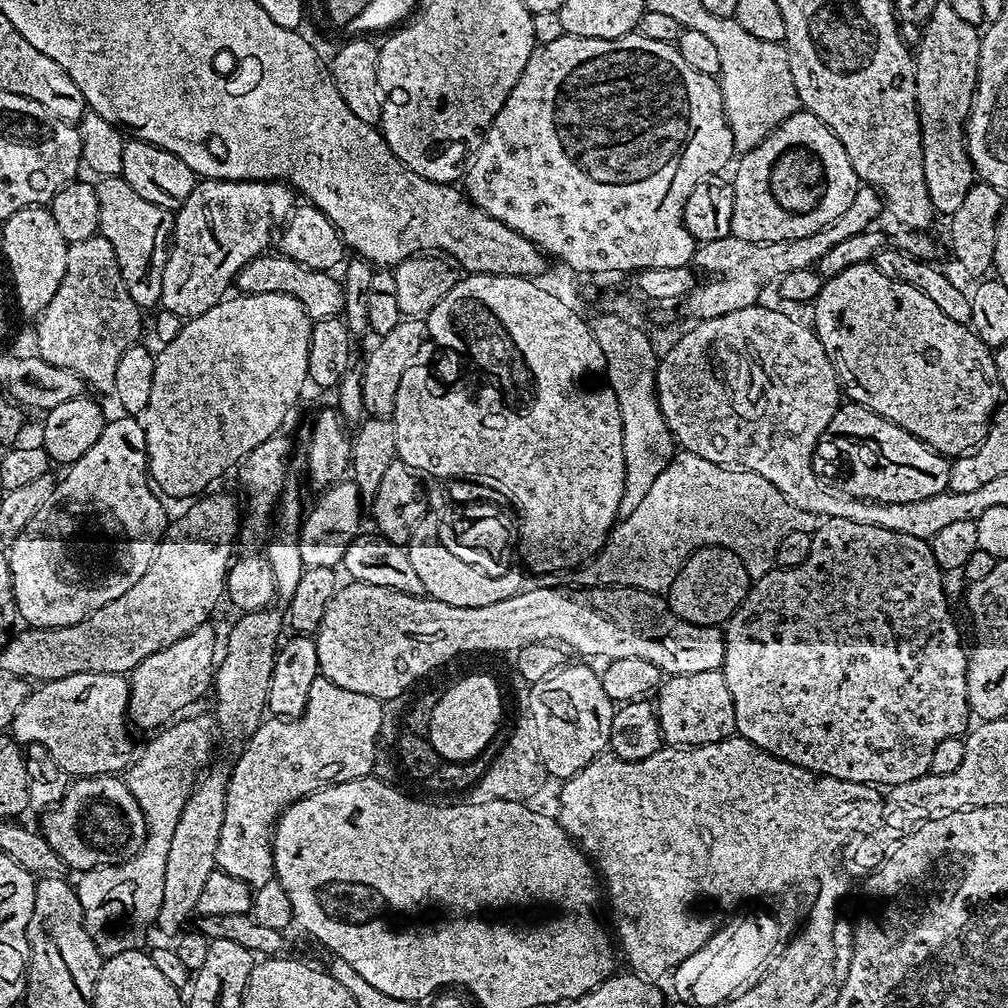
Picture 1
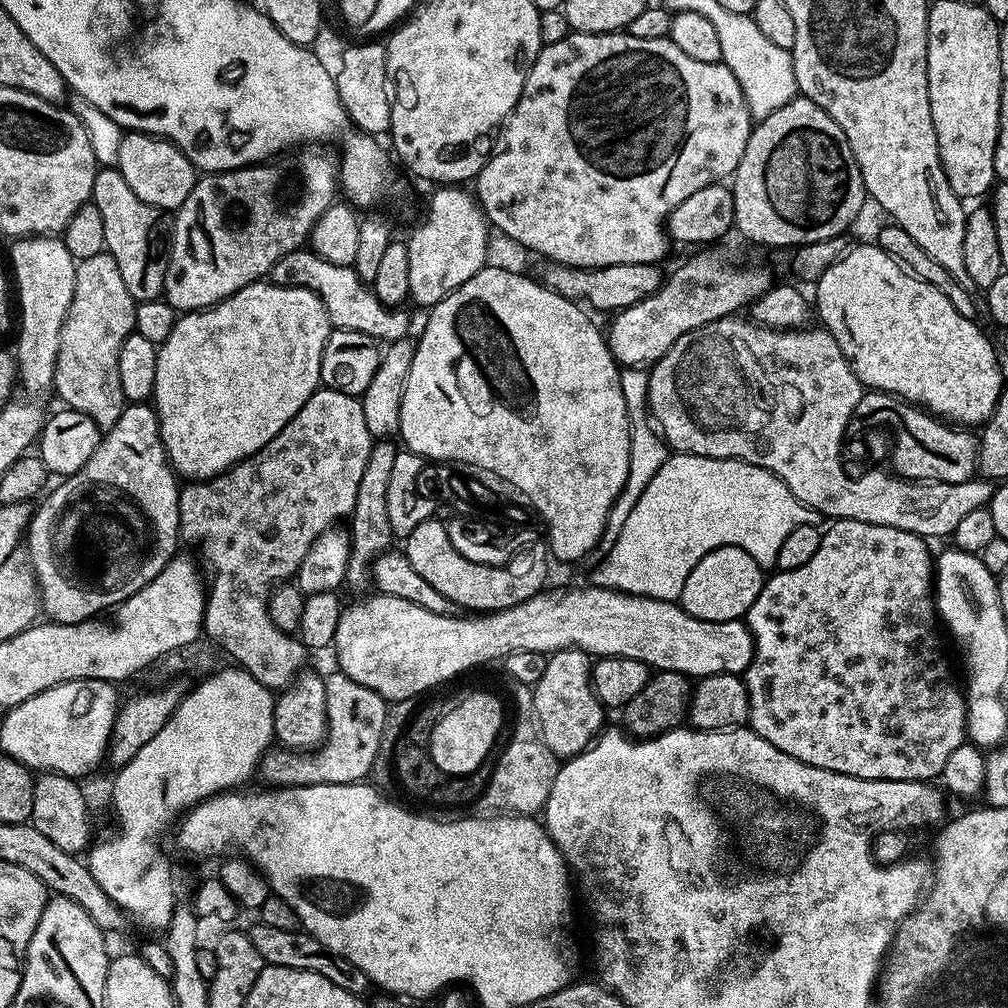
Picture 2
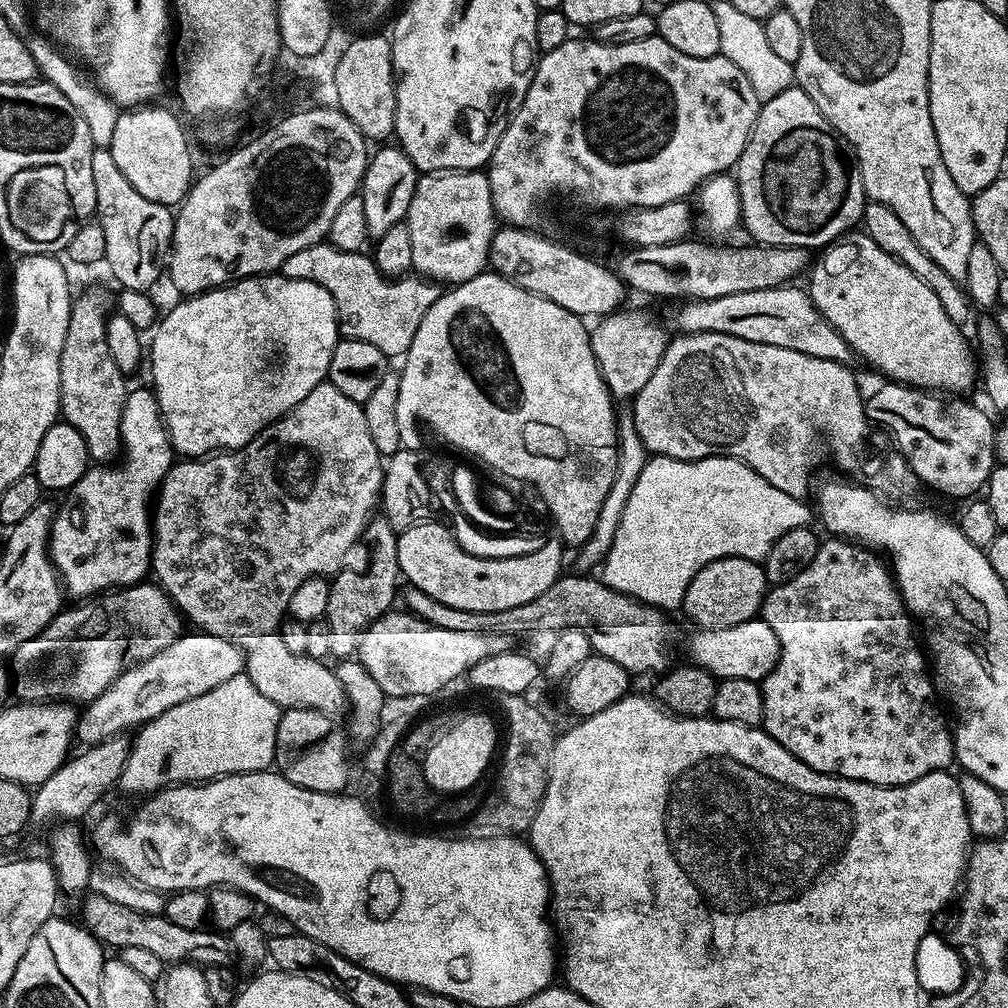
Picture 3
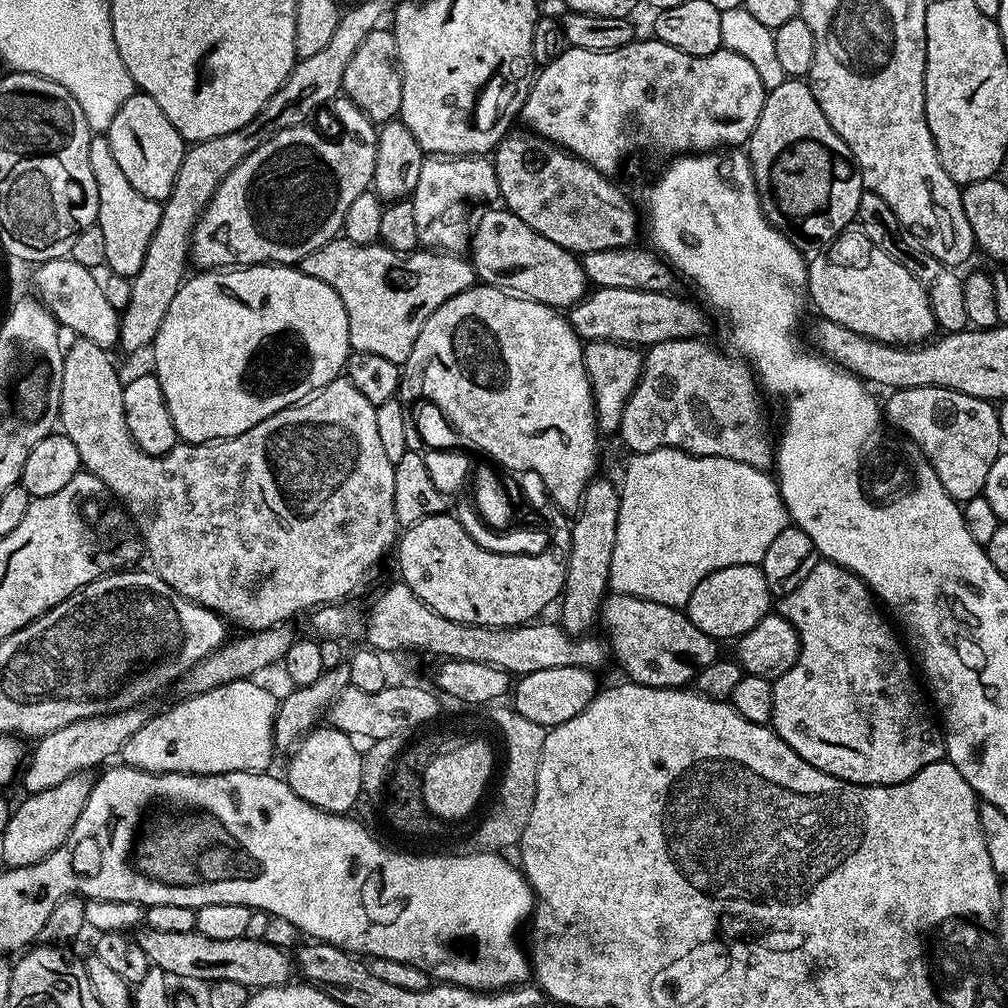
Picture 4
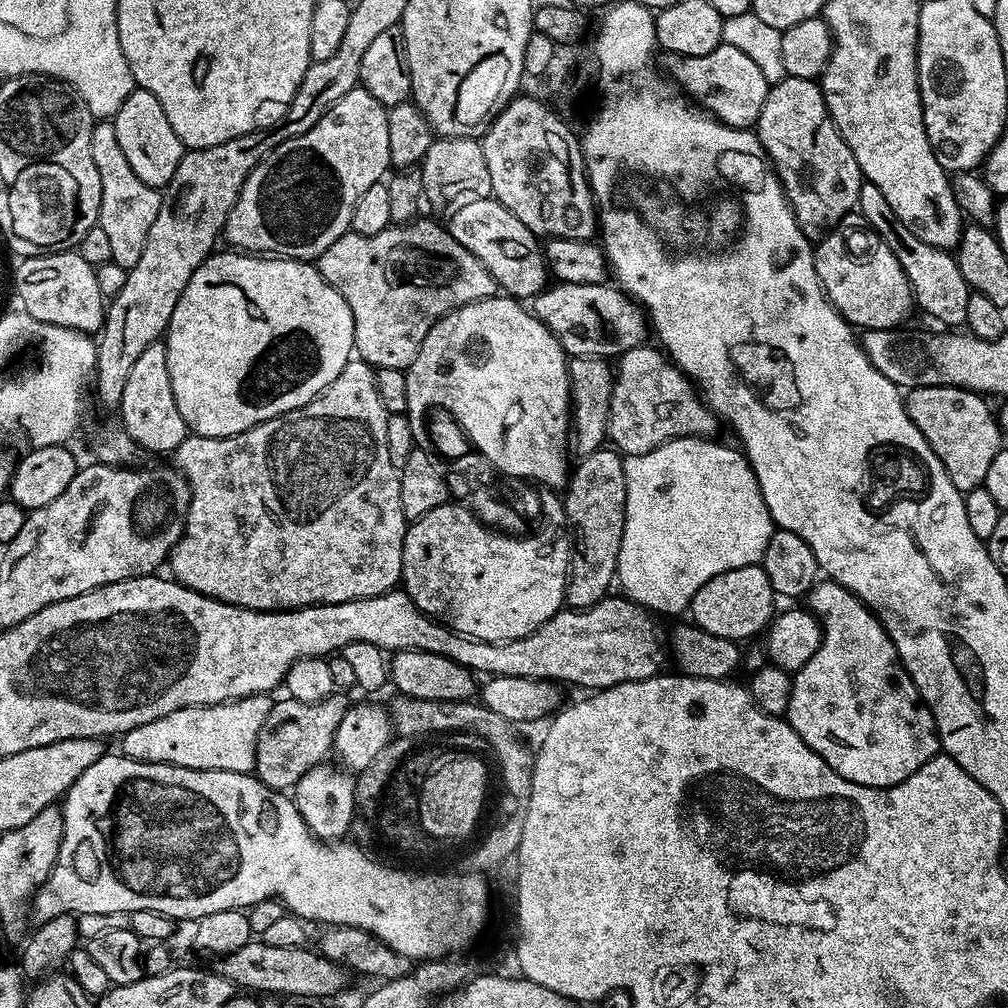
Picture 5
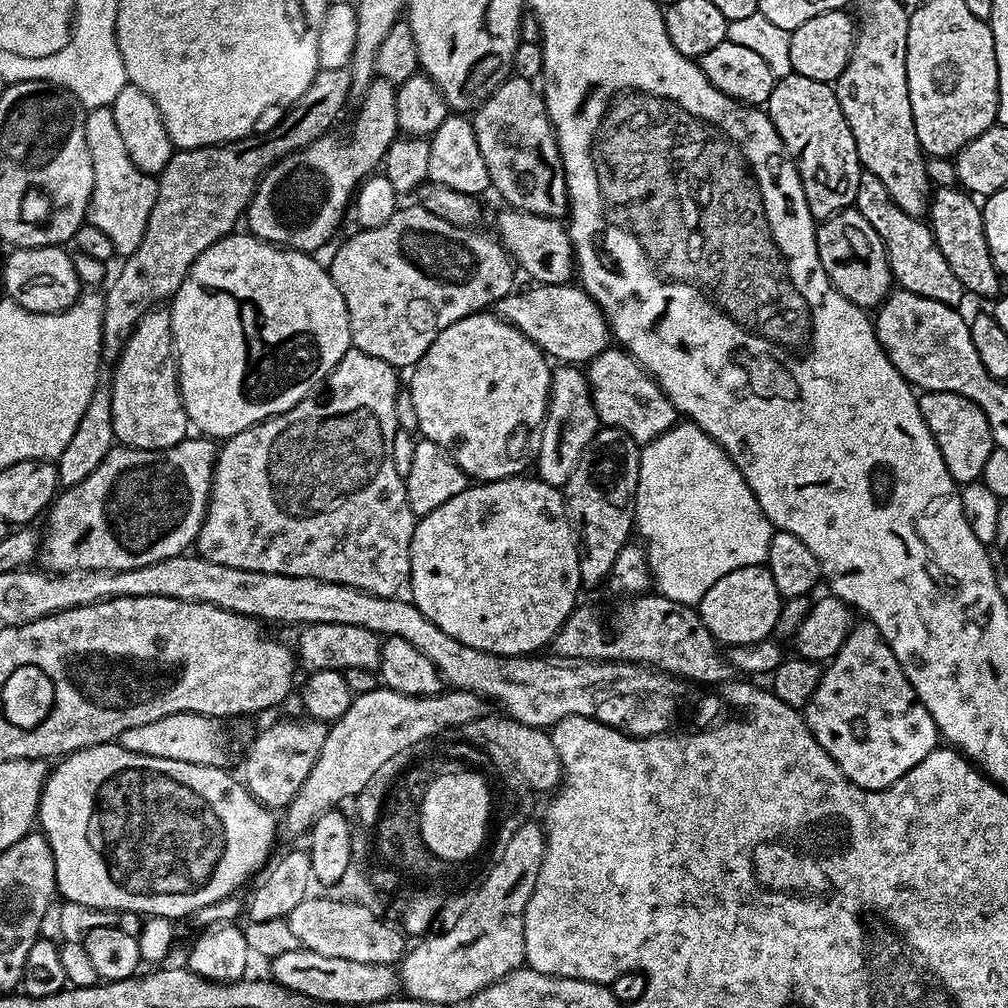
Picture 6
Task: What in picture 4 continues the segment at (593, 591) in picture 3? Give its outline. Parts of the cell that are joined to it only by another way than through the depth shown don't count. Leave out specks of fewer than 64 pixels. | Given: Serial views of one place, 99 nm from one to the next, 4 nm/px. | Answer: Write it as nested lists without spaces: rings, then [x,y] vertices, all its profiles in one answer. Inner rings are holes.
[[[612,592],[605,596],[600,606],[599,623],[604,623],[603,635],[614,660],[620,663],[627,679],[634,684],[651,688],[683,688],[691,685],[700,672],[706,670],[718,659],[718,642],[710,634],[702,634],[694,622],[690,622],[687,611],[670,606],[662,606],[662,602],[650,602],[646,598],[628,596],[625,592]]]

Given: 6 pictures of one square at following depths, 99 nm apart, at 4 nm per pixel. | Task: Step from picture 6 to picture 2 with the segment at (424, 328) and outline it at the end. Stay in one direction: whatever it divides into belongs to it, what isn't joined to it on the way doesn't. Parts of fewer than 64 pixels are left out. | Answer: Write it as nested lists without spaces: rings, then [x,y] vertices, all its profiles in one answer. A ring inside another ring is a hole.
[[[301,246],[290,254],[281,256],[270,273],[271,283],[289,288],[308,288],[324,303],[328,323],[333,329],[358,331],[377,342],[391,342],[409,335],[408,316],[404,310],[383,304],[365,281],[360,279],[355,267],[338,266],[326,262],[318,253]]]

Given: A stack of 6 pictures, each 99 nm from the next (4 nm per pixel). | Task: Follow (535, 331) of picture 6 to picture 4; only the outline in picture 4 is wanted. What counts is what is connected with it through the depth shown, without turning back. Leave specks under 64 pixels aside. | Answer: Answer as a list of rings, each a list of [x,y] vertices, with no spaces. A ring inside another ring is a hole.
[[[596,288],[573,304],[566,319],[581,341],[609,340],[621,346],[651,346],[667,340],[690,340],[701,335],[704,316],[688,300],[668,292]]]

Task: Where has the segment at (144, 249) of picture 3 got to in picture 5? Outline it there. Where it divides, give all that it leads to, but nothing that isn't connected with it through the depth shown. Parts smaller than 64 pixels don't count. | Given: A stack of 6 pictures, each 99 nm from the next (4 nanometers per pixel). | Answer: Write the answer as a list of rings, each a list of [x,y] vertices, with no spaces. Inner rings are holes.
[[[104,118],[92,124],[90,158],[98,170],[102,186],[98,227],[110,241],[111,263],[130,269],[138,258],[142,258],[146,234],[150,234],[150,226],[154,226],[154,218],[158,218],[161,193],[146,186],[146,182],[142,182],[142,178],[130,170],[130,162],[126,162],[126,154],[122,154],[118,146],[116,125],[111,119]]]

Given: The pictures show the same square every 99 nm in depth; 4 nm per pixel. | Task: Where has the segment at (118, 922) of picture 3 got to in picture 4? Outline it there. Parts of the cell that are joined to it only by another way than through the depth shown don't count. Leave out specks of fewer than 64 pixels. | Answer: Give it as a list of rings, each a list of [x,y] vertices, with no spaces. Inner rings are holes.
[[[147,926],[141,927],[135,933],[138,946],[146,953],[149,965],[156,965],[167,972],[169,977],[181,976],[184,980],[204,980],[211,982],[221,980],[222,982],[242,982],[250,990],[262,988],[273,988],[279,984],[289,983],[294,976],[294,960],[285,949],[278,946],[270,946],[270,942],[263,940],[252,940],[248,936],[242,938],[206,938],[201,932],[183,932],[178,934],[175,930],[154,930]]]

